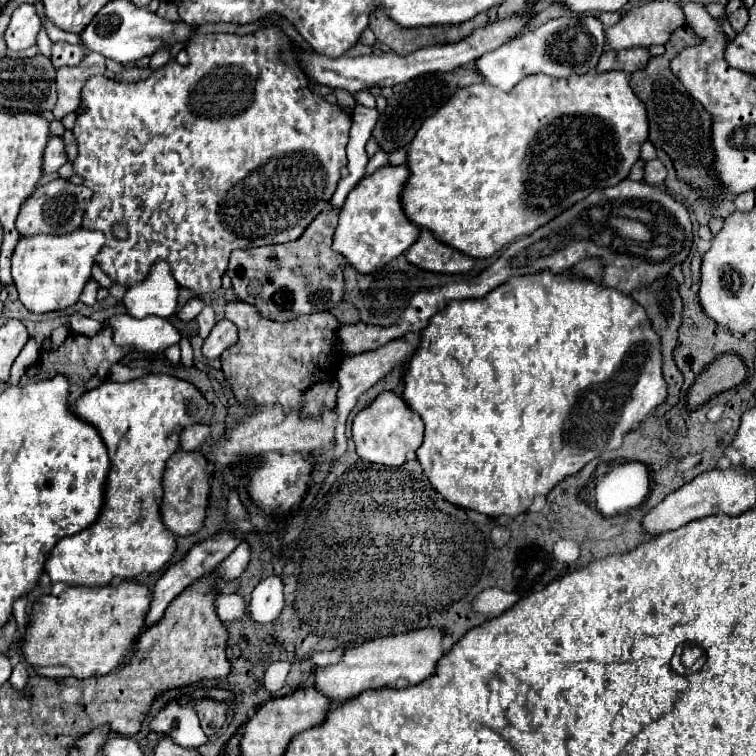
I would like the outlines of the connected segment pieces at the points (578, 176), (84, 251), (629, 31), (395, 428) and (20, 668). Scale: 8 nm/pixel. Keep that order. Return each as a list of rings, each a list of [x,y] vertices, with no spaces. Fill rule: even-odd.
[[[592,70],[582,76],[572,74],[566,80],[556,80],[546,74],[532,74],[532,76],[526,76],[524,80],[520,80],[520,84],[516,84],[516,88],[512,88],[512,92],[500,92],[494,86],[484,84],[484,82],[472,84],[472,86],[460,88],[442,108],[438,108],[434,112],[434,116],[424,120],[424,124],[416,132],[412,144],[408,146],[406,166],[410,170],[410,176],[402,188],[402,198],[400,198],[402,208],[404,208],[404,214],[408,216],[408,220],[412,220],[418,228],[428,228],[436,236],[436,240],[440,240],[442,244],[446,244],[470,258],[490,258],[504,246],[512,244],[516,238],[528,236],[536,228],[548,224],[558,214],[562,214],[576,202],[584,200],[594,190],[608,188],[608,186],[622,182],[628,176],[634,162],[640,158],[640,146],[646,142],[646,138],[648,138],[648,118],[644,112],[644,104],[634,96],[634,92],[628,84],[628,74],[620,72],[620,70],[604,72],[604,74],[596,74]]]
[[[78,228],[64,236],[36,234],[22,238],[12,254],[12,278],[16,282],[20,302],[36,314],[66,310],[74,306],[82,294],[84,284],[90,280],[94,260],[104,244],[102,232]]]
[[[644,2],[626,12],[618,24],[606,28],[606,42],[610,50],[624,50],[634,46],[652,46],[666,44],[670,34],[684,24],[684,12],[676,2]]]
[[[382,392],[378,398],[356,414],[352,426],[352,438],[356,442],[356,452],[362,460],[384,466],[402,466],[406,462],[406,454],[418,450],[422,444],[424,424],[416,412],[408,408],[408,404],[396,396],[394,392]]]
[[[18,662],[18,664],[14,666],[14,672],[12,672],[12,676],[10,676],[8,682],[12,684],[12,688],[16,688],[16,692],[26,694],[26,690],[28,690],[28,680],[30,680],[28,666],[26,666],[24,662]]]

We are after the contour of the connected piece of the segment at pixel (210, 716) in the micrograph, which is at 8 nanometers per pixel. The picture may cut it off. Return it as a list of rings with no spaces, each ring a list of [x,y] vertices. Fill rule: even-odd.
[[[198,700],[194,702],[194,708],[198,710],[200,726],[207,733],[207,736],[218,734],[226,718],[228,706],[222,702],[212,702],[212,700]]]

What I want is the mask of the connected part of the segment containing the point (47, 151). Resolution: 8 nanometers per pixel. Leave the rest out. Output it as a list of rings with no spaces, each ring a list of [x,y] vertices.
[[[54,136],[48,140],[44,148],[44,174],[58,172],[58,168],[66,162],[66,150],[64,150],[64,140]]]

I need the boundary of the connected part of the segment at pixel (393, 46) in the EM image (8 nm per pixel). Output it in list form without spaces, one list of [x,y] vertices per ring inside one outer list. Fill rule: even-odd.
[[[374,10],[370,12],[370,30],[374,32],[380,44],[386,44],[396,54],[410,54],[418,48],[432,46],[432,44],[446,44],[446,42],[460,42],[462,38],[470,36],[476,28],[486,26],[488,16],[486,12],[474,16],[468,22],[456,26],[426,26],[426,28],[404,28],[394,24],[384,12]]]

